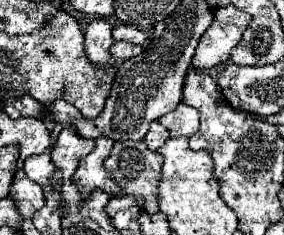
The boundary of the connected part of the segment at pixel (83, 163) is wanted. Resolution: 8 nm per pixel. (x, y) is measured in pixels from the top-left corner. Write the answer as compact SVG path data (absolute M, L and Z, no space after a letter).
M96 139L96 149L80 159L78 171L74 175L80 193L84 193L84 197L88 197L92 191L102 189L110 195L124 195L122 189L114 183L114 179L110 177L110 173L104 169L104 159L108 157L108 151L112 149L114 141L108 139Z

